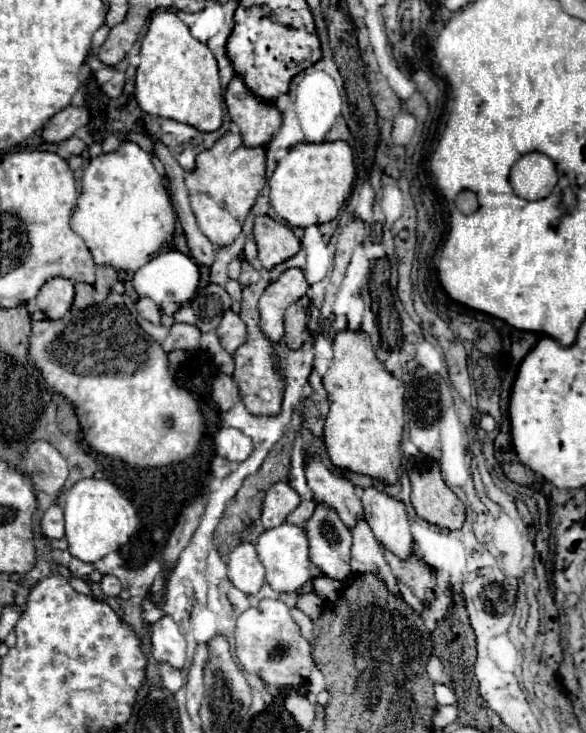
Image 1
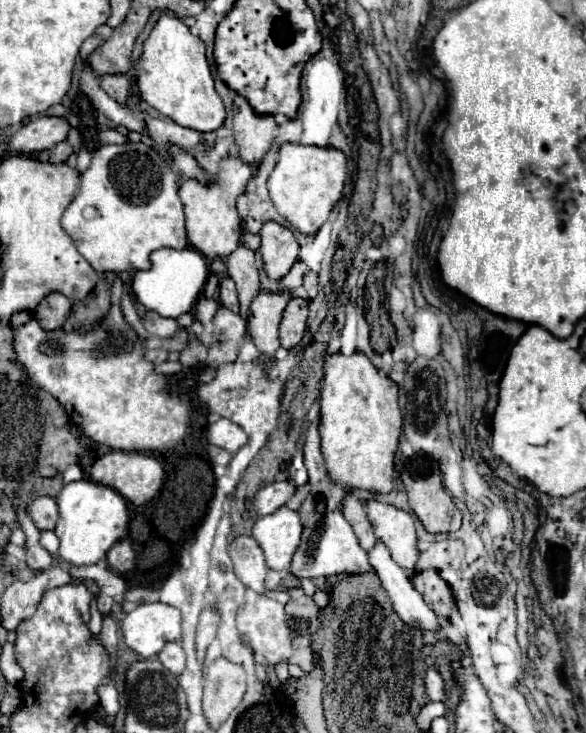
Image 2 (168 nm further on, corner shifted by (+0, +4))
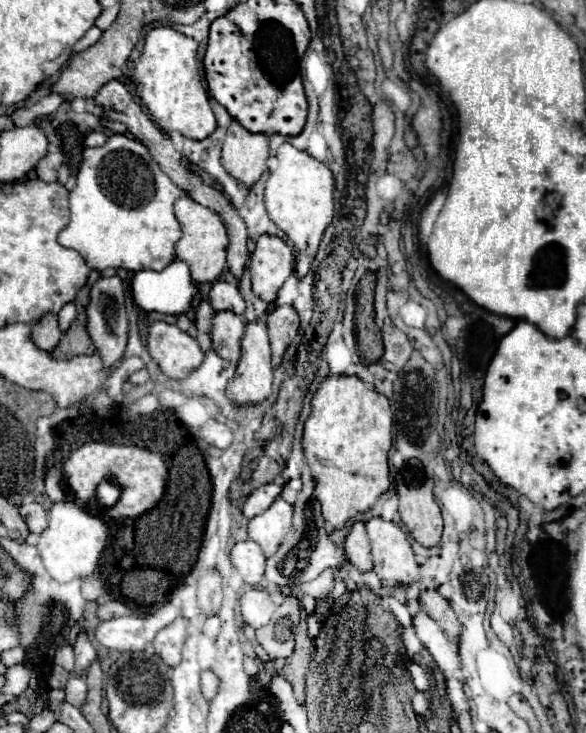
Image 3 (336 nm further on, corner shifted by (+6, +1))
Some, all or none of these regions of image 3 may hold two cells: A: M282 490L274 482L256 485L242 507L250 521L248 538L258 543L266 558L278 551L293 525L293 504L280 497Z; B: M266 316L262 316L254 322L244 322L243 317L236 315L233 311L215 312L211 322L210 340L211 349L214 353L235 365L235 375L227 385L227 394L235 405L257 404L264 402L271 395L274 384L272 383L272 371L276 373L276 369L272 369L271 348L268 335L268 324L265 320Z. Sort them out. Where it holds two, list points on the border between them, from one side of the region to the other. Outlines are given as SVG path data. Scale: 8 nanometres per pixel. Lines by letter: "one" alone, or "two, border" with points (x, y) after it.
A: two, border (279, 496), (262, 512), (248, 519)
B: two, border (246, 323), (240, 340), (240, 355), (235, 365)

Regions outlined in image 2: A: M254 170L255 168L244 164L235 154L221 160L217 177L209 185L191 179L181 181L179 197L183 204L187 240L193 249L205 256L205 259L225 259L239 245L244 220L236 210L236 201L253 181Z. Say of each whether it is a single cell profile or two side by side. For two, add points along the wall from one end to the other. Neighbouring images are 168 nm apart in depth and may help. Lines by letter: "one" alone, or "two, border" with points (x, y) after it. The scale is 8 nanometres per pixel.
A: one

